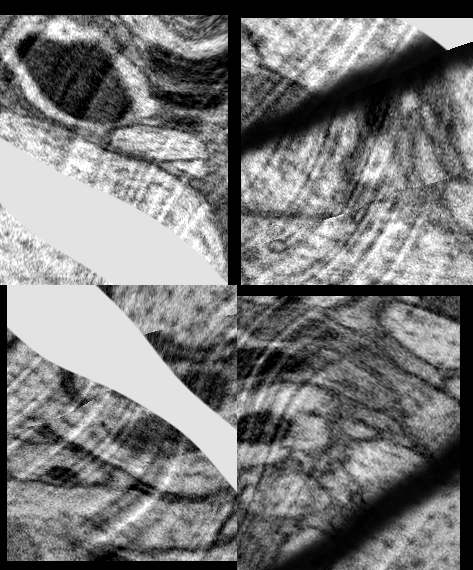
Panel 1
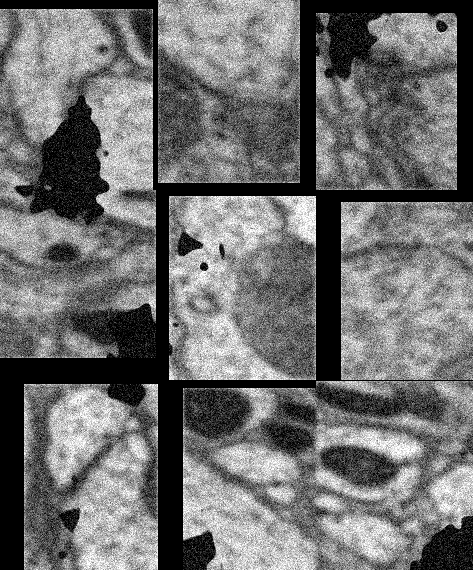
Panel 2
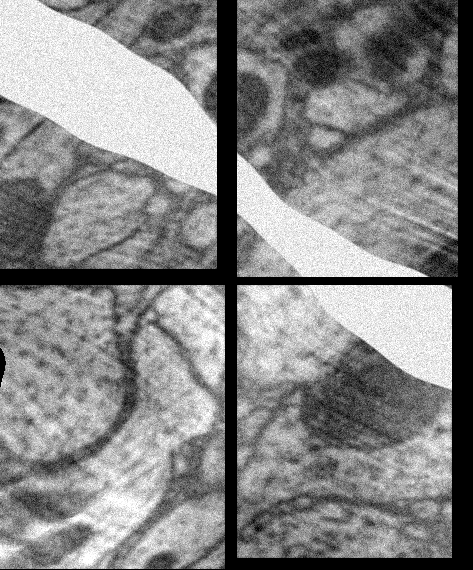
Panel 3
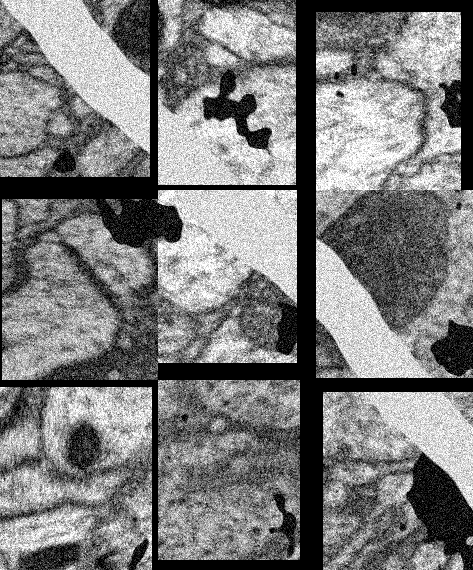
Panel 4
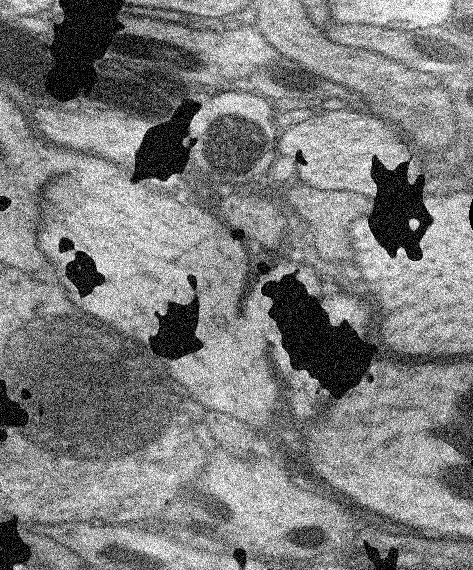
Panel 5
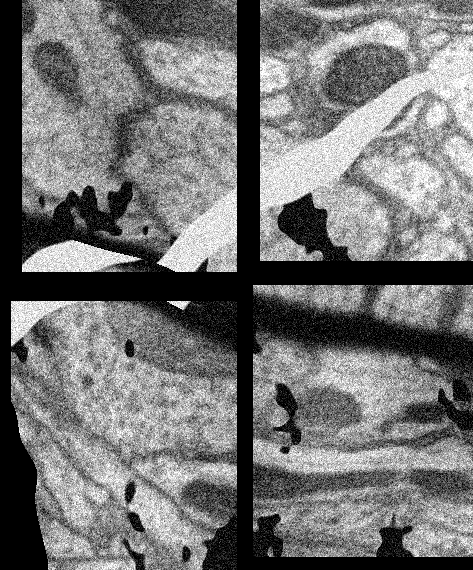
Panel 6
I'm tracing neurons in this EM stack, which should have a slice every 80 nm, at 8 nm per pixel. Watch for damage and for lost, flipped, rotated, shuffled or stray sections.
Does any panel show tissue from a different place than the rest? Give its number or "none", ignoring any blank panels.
none

